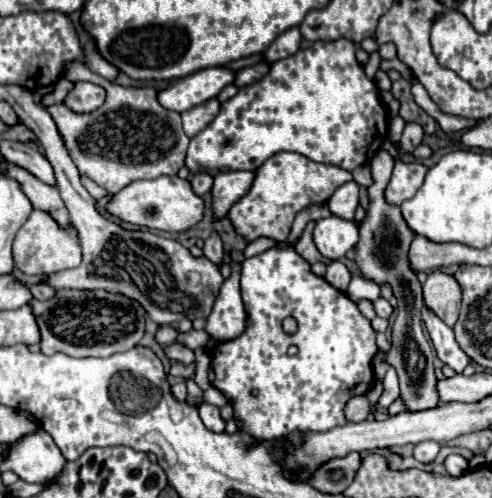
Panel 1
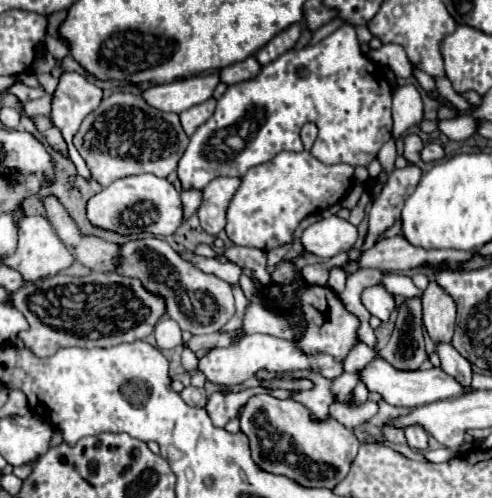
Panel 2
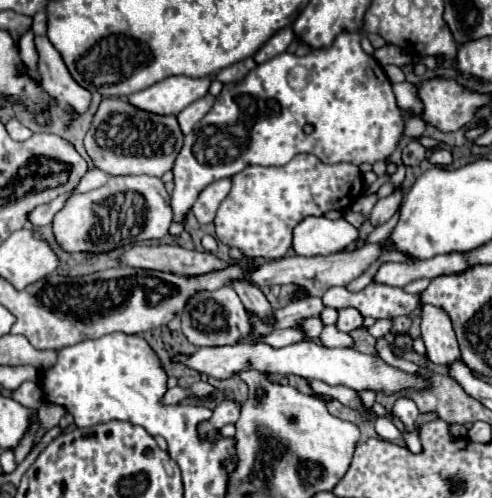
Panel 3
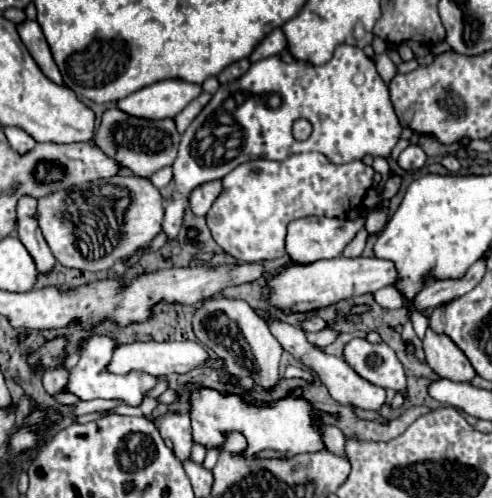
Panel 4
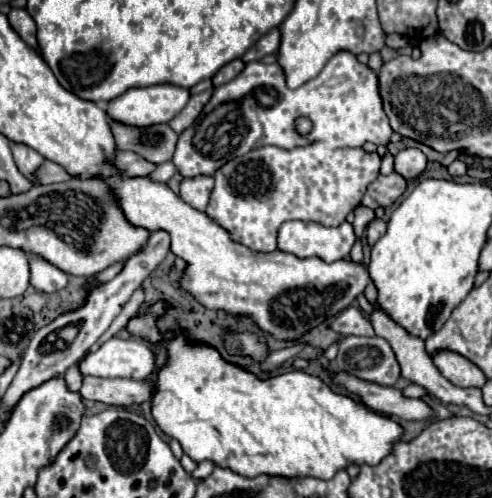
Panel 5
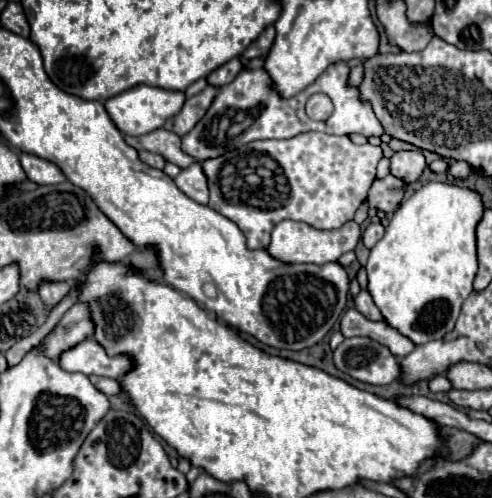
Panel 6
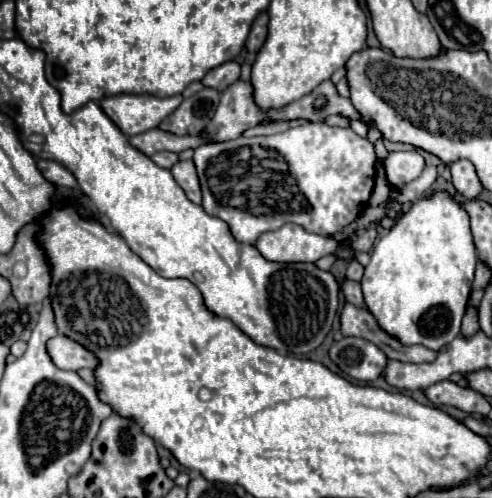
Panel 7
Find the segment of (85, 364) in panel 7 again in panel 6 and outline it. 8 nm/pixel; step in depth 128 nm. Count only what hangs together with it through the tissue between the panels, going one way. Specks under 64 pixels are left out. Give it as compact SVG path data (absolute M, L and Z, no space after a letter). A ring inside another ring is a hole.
M82 340L76 346L64 350L58 358L58 364L66 372L82 372L86 376L98 374L108 378L120 378L130 368L128 356L112 358L94 340Z

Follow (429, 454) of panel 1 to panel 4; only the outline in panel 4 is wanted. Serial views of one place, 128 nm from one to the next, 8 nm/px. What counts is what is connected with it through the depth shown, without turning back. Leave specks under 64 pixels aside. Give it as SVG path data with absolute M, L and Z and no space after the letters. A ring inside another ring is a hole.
M352 338L344 346L344 360L356 374L376 386L392 388L398 392L404 392L406 388L402 362L386 342L370 344L368 340Z

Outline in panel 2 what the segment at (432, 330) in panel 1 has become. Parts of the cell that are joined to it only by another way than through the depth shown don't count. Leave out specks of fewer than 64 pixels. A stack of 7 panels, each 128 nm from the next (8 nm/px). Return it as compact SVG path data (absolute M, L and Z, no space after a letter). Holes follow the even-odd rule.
M438 344L436 346L438 356L440 356L440 368L454 376L460 384L464 384L466 388L472 386L472 364L454 350L452 344Z

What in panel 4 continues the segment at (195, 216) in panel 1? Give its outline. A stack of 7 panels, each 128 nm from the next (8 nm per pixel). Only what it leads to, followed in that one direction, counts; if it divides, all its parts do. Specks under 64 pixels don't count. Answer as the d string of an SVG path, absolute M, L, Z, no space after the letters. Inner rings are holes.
M114 176L112 180L98 180L92 184L82 184L60 192L52 192L48 196L38 198L38 210L36 210L36 222L54 258L64 268L76 268L84 272L108 270L118 260L134 254L140 246L148 244L156 234L160 234L162 218L164 218L164 208L160 192L146 178L136 178L136 176L132 178Z

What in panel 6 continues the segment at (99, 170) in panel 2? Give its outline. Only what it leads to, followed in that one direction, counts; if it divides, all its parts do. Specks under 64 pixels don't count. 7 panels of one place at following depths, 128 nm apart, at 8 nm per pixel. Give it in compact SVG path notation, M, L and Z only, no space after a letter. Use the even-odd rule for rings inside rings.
M158 128L154 132L138 136L138 138L136 136L126 136L126 142L132 148L144 148L148 152L160 154L168 162L178 164L180 168L186 168L186 166L190 166L194 162L194 158L180 148L180 136L176 136L174 132L168 132L164 128Z

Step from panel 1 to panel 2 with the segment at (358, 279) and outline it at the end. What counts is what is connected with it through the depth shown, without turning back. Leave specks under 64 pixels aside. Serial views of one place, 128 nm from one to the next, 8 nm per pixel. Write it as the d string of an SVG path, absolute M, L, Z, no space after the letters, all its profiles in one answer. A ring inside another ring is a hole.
M384 274L382 284L388 288L388 292L402 298L422 298L424 294L424 290L416 288L410 276L404 276L404 274Z

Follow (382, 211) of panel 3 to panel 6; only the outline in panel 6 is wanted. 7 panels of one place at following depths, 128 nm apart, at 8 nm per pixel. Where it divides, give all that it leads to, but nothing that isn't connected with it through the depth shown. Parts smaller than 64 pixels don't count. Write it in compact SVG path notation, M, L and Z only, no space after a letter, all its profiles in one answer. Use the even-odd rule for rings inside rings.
M380 222L368 224L368 228L364 230L364 236L362 236L362 242L366 248L374 248L374 244L380 240L380 236L384 236L384 226Z

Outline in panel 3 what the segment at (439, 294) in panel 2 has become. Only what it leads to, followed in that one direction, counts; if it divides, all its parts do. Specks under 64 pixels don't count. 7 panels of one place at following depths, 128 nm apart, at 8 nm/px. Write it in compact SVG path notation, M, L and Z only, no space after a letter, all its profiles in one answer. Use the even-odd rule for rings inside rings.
M430 304L422 306L422 340L432 364L450 366L456 360L462 360L450 318Z

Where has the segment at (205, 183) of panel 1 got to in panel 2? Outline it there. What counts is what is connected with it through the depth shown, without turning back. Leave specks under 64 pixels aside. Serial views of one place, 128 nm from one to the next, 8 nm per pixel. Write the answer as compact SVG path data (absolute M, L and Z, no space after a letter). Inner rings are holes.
M184 192L182 194L182 204L184 204L184 222L198 210L202 202L202 192Z

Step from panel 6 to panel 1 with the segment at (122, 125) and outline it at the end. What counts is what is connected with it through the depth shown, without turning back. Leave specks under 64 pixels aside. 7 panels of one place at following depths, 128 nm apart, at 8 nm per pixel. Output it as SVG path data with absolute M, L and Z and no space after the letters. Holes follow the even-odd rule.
M206 68L196 74L190 74L188 78L178 80L170 88L160 90L158 102L166 110L186 112L210 98L216 98L226 84L232 84L232 80L234 72L230 72L228 68Z

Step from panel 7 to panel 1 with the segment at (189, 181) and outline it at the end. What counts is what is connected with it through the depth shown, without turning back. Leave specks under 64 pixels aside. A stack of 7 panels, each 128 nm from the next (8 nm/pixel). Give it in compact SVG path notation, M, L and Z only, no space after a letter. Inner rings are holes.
M220 172L214 178L212 186L212 214L216 220L222 220L230 206L242 198L252 186L254 172ZM212 232L212 236L204 242L204 248L202 250L204 250L204 256L220 268L222 276L224 278L230 278L232 268L230 268L230 262L224 260L224 248L222 248L222 240L220 240L218 232Z

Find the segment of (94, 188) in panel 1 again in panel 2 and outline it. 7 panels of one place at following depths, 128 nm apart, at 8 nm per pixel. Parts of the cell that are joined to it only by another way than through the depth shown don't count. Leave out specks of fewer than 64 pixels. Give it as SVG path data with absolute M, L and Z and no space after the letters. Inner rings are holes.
M62 72L58 78L58 86L52 94L52 120L56 128L62 132L64 142L68 144L68 154L74 160L78 172L88 178L90 170L84 162L84 158L74 148L72 140L76 130L80 128L80 122L98 108L102 100L102 88L88 82L78 72Z

